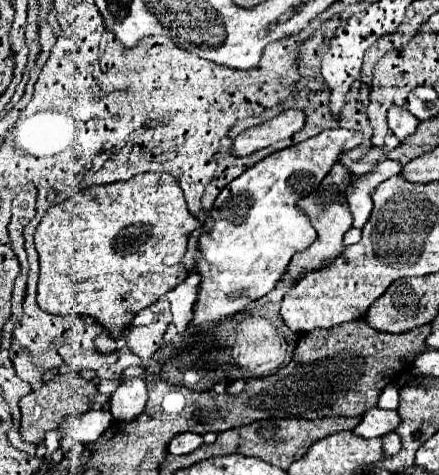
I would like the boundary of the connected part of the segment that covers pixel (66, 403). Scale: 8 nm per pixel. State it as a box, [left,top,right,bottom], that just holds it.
[20,373,96,443]

